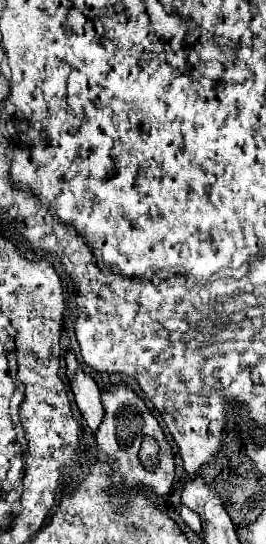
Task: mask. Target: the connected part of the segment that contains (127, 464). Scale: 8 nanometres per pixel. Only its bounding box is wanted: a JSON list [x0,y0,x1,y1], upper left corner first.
[96,384,174,496]

